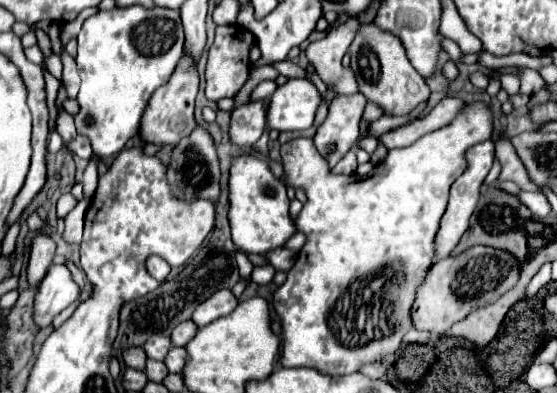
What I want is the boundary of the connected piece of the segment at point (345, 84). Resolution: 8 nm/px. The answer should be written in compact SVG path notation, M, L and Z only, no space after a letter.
M345 20L333 26L323 38L313 40L305 54L309 64L315 66L319 78L327 84L327 88L335 90L337 94L357 94L357 78L351 68L341 66L341 58L347 52L353 36L357 30L355 20Z

